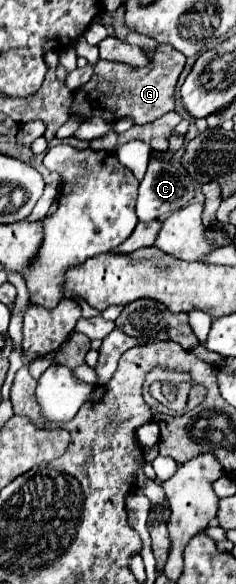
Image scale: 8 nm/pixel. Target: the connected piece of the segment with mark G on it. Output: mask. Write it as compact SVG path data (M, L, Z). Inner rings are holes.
M158 44L156 54L150 60L150 66L138 68L134 72L128 70L126 64L100 60L94 66L94 76L86 82L86 90L82 86L80 90L74 92L72 112L78 114L80 118L100 116L104 120L132 118L134 124L154 122L156 118L174 110L176 82L178 82L180 72L184 70L184 62L186 62L184 54L180 54L178 50L172 50L172 46L164 46L164 44ZM84 92L86 92L86 98L84 98Z

